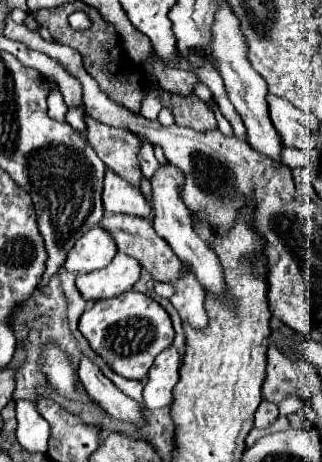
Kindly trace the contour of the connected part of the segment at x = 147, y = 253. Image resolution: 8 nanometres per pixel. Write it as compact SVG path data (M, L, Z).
M105 214L103 220L101 220L101 226L113 234L119 252L125 252L125 254L137 258L145 266L145 270L153 276L153 280L157 280L157 282L175 282L183 274L183 266L181 266L179 258L169 248L169 244L161 236L157 236L157 232L153 230L153 226L147 218Z

